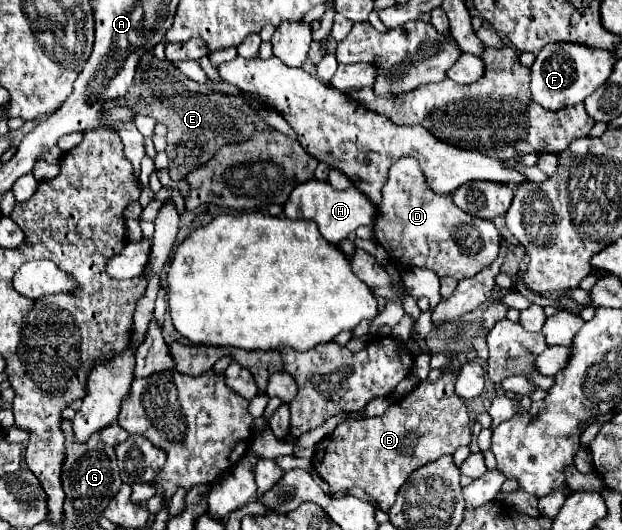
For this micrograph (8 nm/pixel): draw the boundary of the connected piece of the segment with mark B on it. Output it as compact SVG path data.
M452 362L442 368L440 378L432 382L420 382L414 390L410 390L406 396L398 398L382 416L376 418L364 418L364 420L346 420L336 426L332 434L328 434L314 450L312 466L316 474L330 484L330 492L342 492L350 486L360 486L368 496L372 496L380 510L388 510L394 500L400 486L406 482L410 472L416 468L438 460L444 454L454 454L458 446L470 444L470 422L468 412L462 400L458 400L454 392L454 384L458 380L458 372L454 372Z

